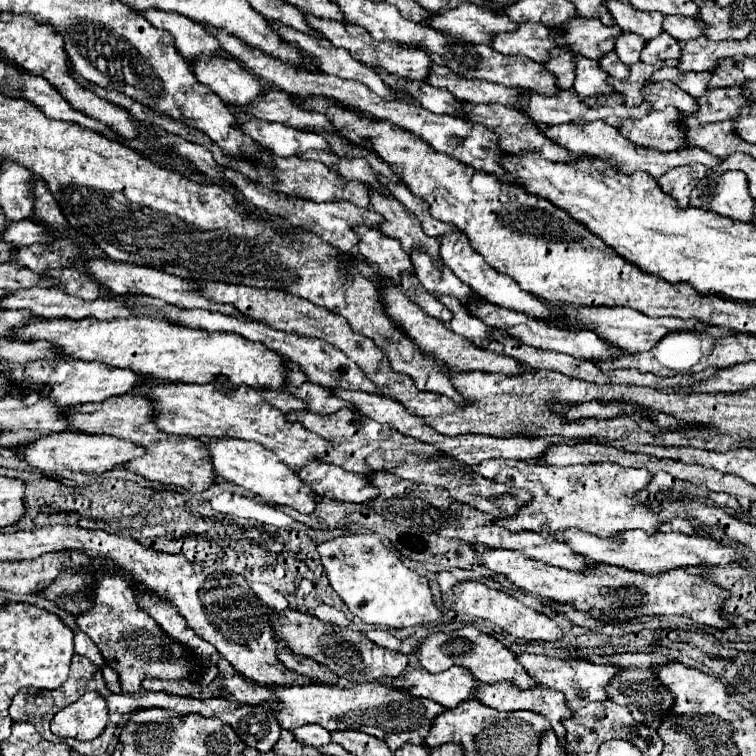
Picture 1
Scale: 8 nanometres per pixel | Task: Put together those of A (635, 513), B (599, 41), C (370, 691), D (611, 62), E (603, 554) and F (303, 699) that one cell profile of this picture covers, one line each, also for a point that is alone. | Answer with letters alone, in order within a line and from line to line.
A
B
C F
D
E

